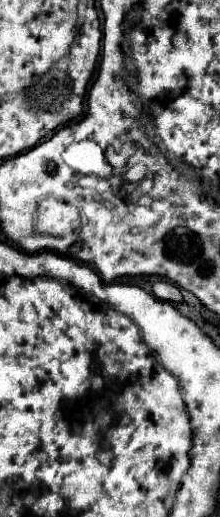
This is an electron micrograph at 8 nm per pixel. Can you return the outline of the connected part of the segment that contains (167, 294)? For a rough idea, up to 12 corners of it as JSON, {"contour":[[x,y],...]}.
{"contour":[[156,282],[152,290],[160,300],[182,302],[180,290],[170,282]]}

